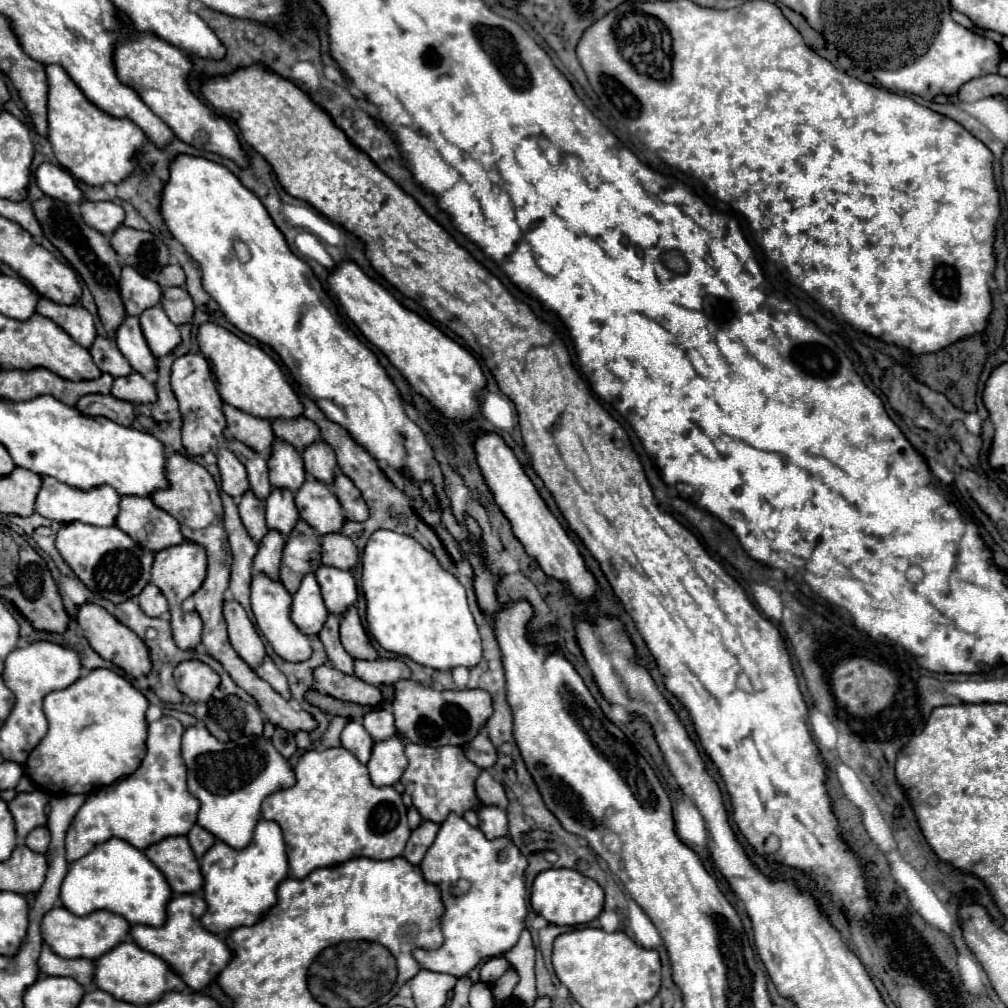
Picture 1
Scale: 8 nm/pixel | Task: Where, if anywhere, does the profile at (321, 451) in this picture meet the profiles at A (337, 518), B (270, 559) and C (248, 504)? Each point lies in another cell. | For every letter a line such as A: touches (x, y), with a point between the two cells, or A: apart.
A: touches (319, 480)
B: apart
C: apart

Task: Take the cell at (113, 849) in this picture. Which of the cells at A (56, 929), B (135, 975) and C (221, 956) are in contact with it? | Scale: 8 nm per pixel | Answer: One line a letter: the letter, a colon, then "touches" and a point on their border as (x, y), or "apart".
A: touches (96, 910)
B: apart
C: touches (162, 922)

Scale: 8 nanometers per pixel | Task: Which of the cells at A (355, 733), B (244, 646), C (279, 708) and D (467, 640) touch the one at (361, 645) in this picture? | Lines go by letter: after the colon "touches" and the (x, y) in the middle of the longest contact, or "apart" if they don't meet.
A: apart
B: apart
C: apart
D: touches (367, 631)

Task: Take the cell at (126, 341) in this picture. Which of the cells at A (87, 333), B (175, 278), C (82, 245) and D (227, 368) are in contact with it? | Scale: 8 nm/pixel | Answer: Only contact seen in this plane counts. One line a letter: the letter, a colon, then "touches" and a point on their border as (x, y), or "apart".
A: apart
B: apart
C: touches (118, 327)
D: apart

